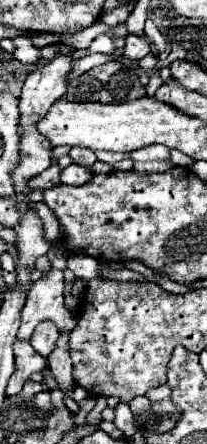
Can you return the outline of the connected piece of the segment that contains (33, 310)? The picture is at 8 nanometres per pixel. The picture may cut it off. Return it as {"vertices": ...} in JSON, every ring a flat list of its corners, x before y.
{"vertices":[[51,268,31,284,25,308,21,312,21,328,17,332,19,340,29,340,35,327,45,320,54,322,60,331,71,332,77,318,63,306,63,272]]}

